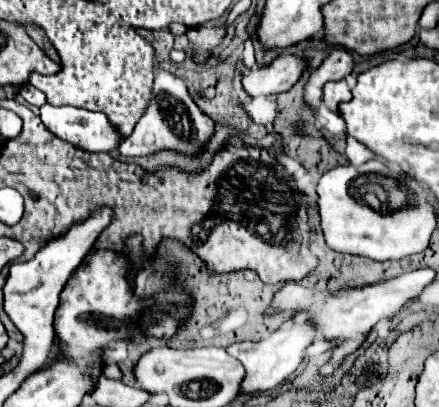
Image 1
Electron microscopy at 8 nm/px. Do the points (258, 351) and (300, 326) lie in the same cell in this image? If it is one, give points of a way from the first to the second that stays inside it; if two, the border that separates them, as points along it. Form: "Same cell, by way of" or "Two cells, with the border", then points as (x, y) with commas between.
Same cell, by way of (281, 349)

